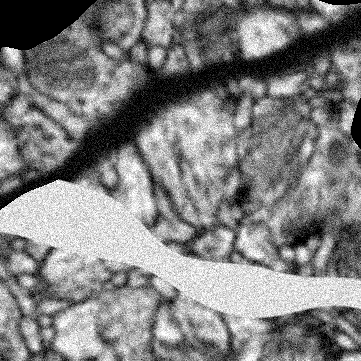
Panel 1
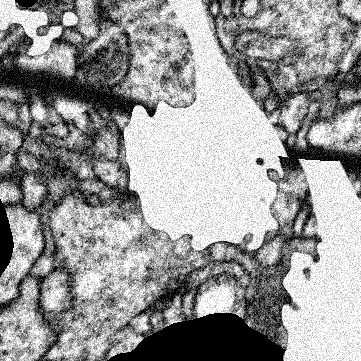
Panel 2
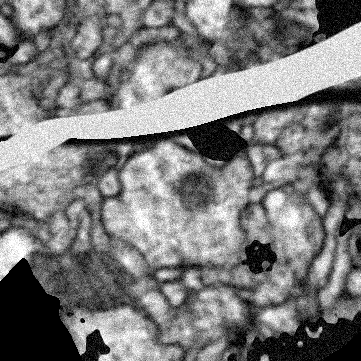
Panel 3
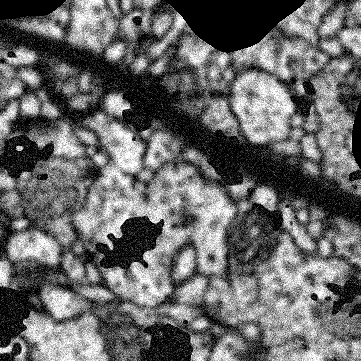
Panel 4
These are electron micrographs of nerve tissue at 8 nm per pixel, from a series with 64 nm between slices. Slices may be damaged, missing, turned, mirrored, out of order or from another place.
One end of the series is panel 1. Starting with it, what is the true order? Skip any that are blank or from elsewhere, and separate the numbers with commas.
1, 4, 3, 2

